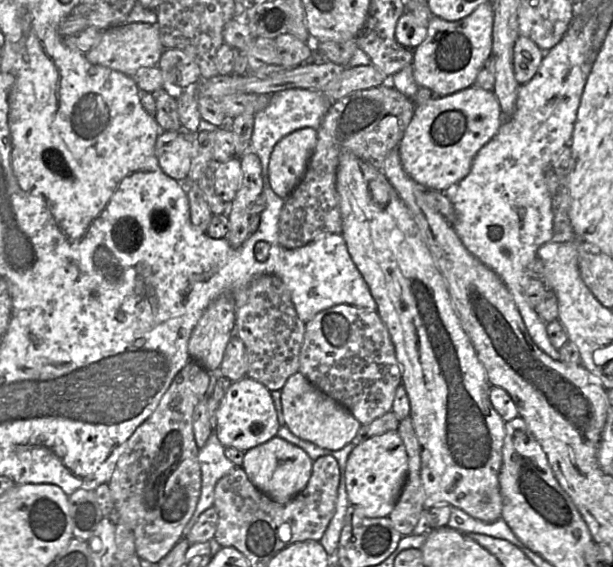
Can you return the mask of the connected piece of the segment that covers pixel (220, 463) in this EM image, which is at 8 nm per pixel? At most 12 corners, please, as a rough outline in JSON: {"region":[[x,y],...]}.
{"region":[[215,431],[198,451],[201,491],[183,533],[214,506],[216,483],[236,468]]}

